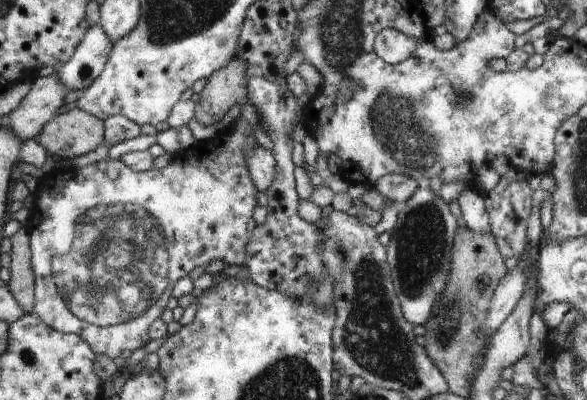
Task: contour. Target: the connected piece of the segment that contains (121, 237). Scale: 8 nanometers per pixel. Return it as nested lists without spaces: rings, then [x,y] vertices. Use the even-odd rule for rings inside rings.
[[[246,101],[242,106],[240,116],[232,124],[233,127],[224,129],[220,136],[213,139],[198,141],[182,153],[175,155],[173,161],[161,170],[137,172],[130,166],[124,164],[124,160],[112,159],[110,156],[104,158],[101,162],[90,164],[84,168],[78,169],[73,166],[66,168],[52,169],[49,173],[42,175],[38,179],[37,203],[32,206],[31,215],[26,228],[31,236],[31,248],[33,251],[34,271],[37,277],[36,286],[36,308],[35,312],[51,328],[64,333],[73,333],[82,335],[88,339],[94,346],[96,355],[108,354],[124,370],[126,362],[132,358],[132,354],[139,348],[144,348],[151,341],[152,326],[160,321],[164,312],[169,309],[169,303],[173,298],[175,287],[179,281],[189,274],[192,274],[198,266],[209,266],[216,260],[223,260],[225,265],[236,264],[240,244],[242,244],[242,266],[247,262],[247,246],[251,243],[252,234],[256,229],[256,222],[252,218],[252,212],[256,208],[256,198],[260,196],[255,183],[252,182],[251,175],[248,174],[246,150],[254,148],[257,141],[254,139],[254,128],[259,126],[260,112],[252,104]],[[118,171],[118,176],[110,176],[110,172]]]

